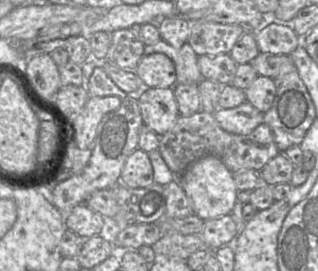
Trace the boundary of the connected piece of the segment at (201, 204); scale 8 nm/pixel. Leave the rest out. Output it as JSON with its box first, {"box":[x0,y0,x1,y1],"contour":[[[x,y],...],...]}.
{"box":[177,156,238,220],"contour":[[[205,156],[192,163],[185,172],[177,176],[181,187],[191,201],[193,213],[202,220],[216,219],[229,215],[232,211],[238,190],[236,188],[234,174],[215,156]]]}

